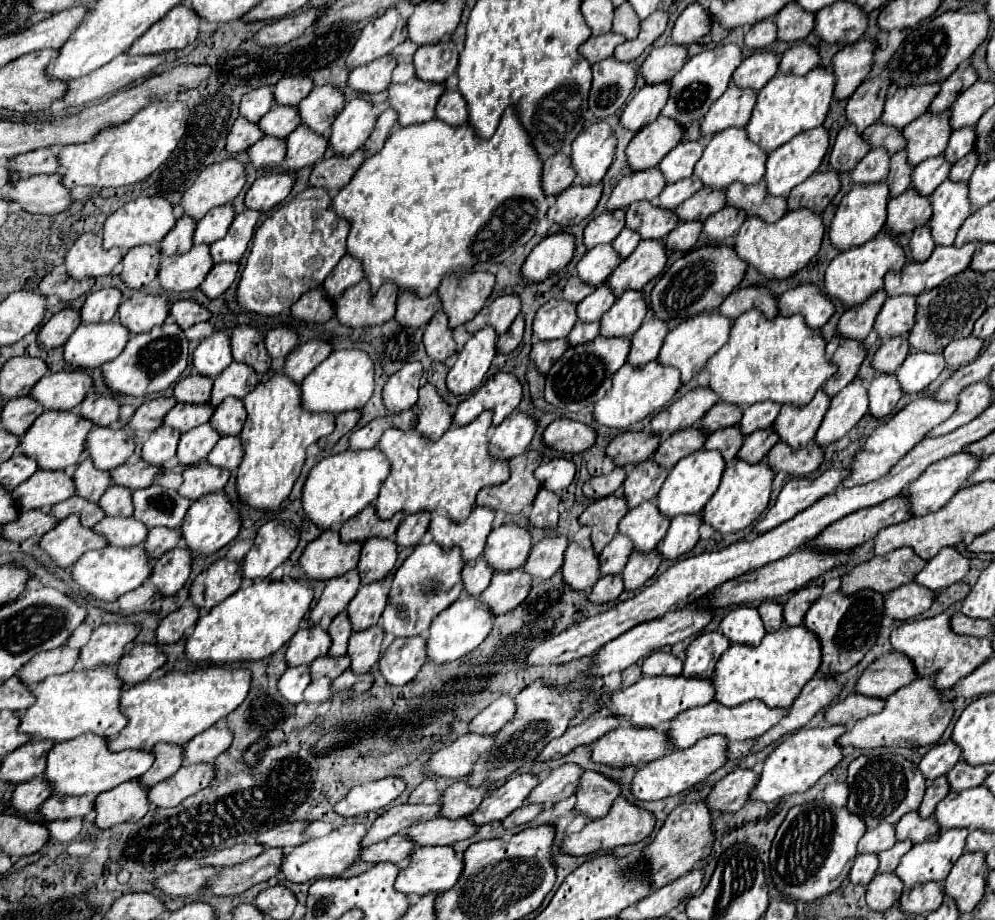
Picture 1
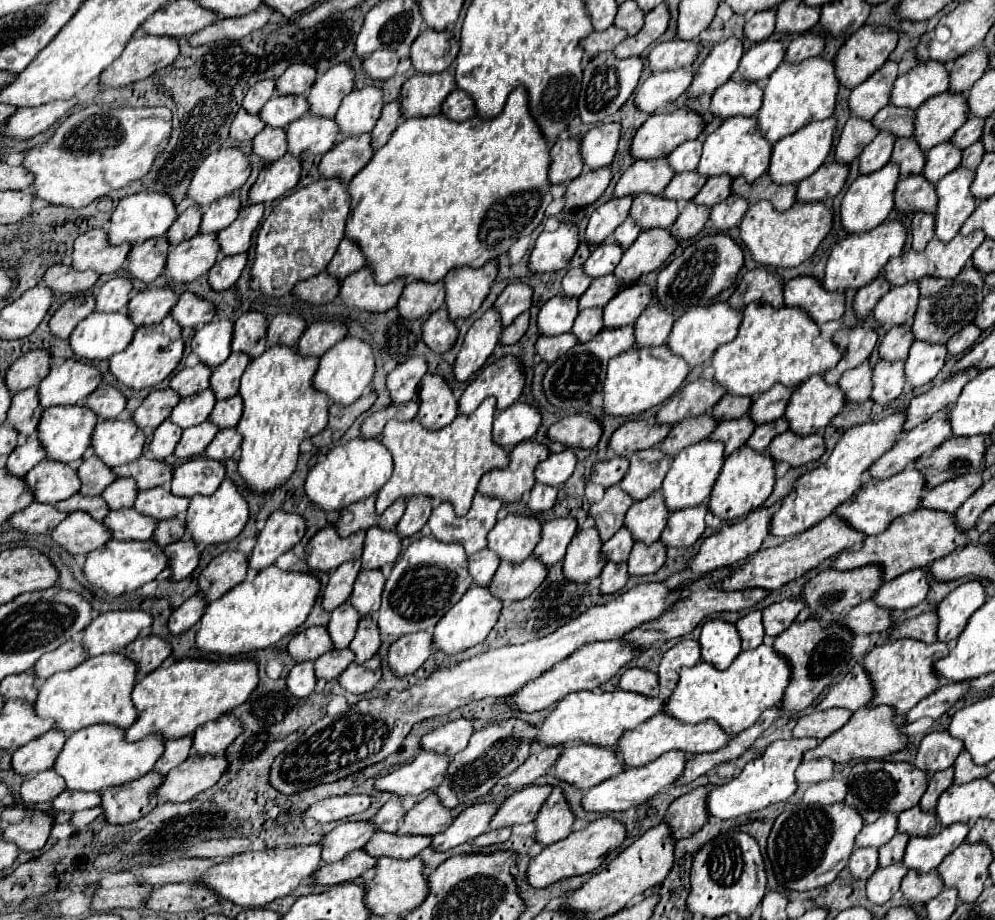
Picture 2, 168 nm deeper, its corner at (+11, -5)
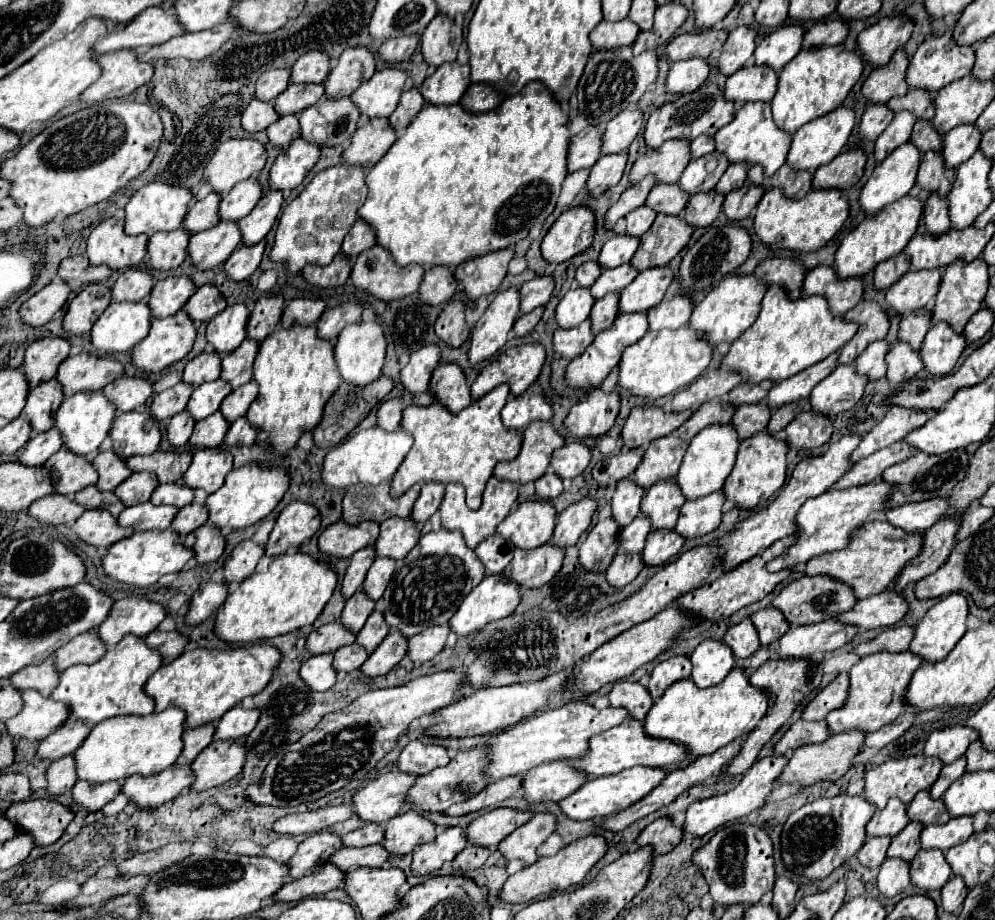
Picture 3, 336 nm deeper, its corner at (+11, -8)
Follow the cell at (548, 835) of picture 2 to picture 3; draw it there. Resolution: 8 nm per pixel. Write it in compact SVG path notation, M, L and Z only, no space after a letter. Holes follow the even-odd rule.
M538 812L534 814L524 826L516 828L510 836L498 844L498 850L504 854L504 858L510 862L514 858L520 858L526 862L526 866L534 864L538 860L538 846L556 832L556 816L550 812Z

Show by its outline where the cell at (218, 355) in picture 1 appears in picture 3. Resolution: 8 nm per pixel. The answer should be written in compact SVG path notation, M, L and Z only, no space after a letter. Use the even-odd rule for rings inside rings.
M244 304L228 306L224 312L214 316L206 328L206 340L214 352L226 356L234 352L246 338L248 308Z

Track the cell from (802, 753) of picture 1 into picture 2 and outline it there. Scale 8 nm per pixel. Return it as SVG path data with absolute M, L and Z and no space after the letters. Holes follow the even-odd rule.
M788 739L788 741L774 741L768 745L766 753L758 759L752 759L746 763L740 777L714 787L706 797L706 813L714 819L734 819L744 813L752 813L758 809L764 809L768 805L786 801L796 791L796 777L794 771L802 761L804 751L816 747L816 739Z

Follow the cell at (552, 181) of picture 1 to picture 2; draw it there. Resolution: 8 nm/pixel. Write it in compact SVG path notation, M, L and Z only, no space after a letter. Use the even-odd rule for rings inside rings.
M566 139L556 141L552 147L552 165L550 165L550 183L564 183L576 179L582 169L582 155L580 155L580 139Z

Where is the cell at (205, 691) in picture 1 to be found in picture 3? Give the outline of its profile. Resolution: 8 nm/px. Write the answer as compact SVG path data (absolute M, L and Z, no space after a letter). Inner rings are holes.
M252 644L250 648L206 650L194 648L180 654L172 662L164 662L146 682L144 692L154 700L154 712L162 712L170 706L186 712L184 728L198 728L220 720L242 698L256 696L272 678L272 668L280 662L280 652L268 644Z

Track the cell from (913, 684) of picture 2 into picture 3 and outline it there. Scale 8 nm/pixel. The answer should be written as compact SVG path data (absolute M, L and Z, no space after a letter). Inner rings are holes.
M908 650L898 654L878 652L874 656L860 658L850 670L850 696L846 704L838 708L838 712L830 712L830 716L826 716L830 732L838 734L850 728L876 732L878 728L890 724L890 720L896 720L908 708L906 688L910 686L910 676L916 672L920 664L922 664L922 658L910 654Z

